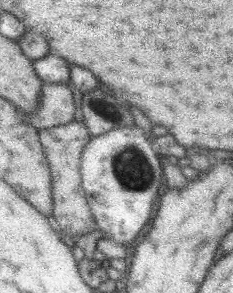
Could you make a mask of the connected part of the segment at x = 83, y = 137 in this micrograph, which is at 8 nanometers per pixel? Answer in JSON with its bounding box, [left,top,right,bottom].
[38,120,97,236]

